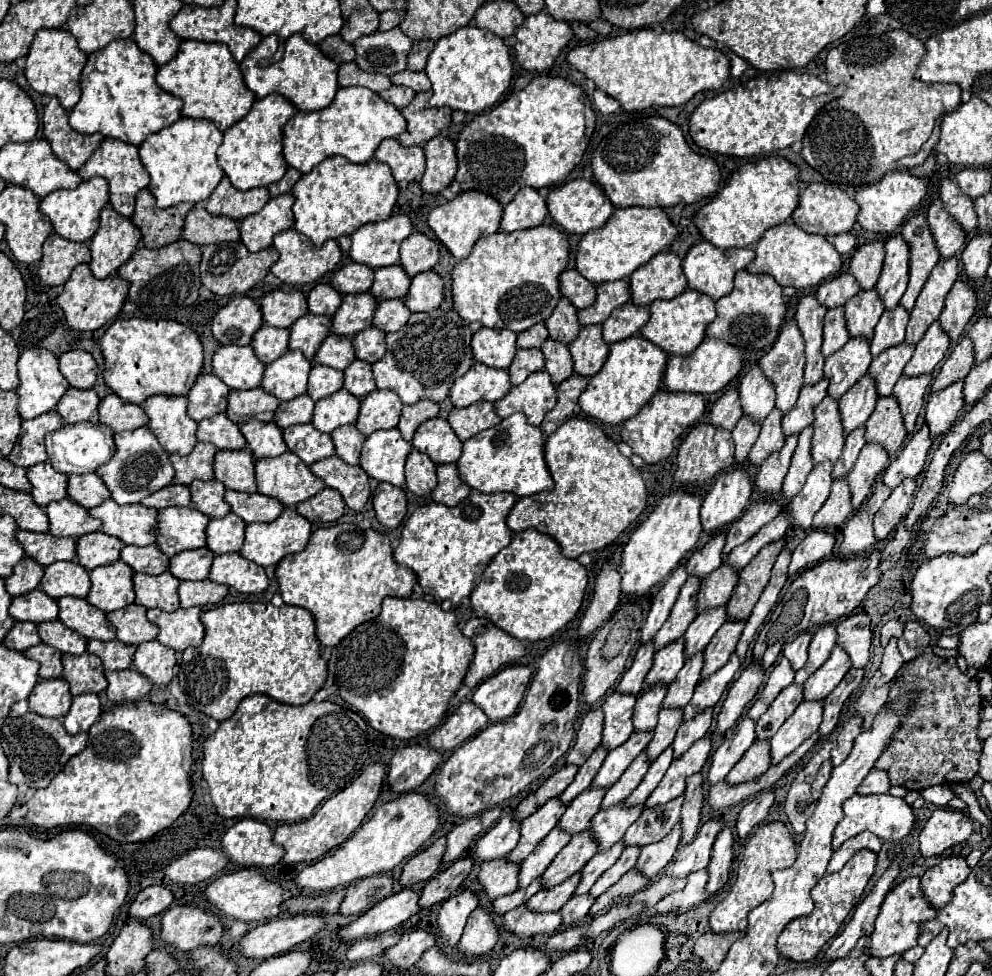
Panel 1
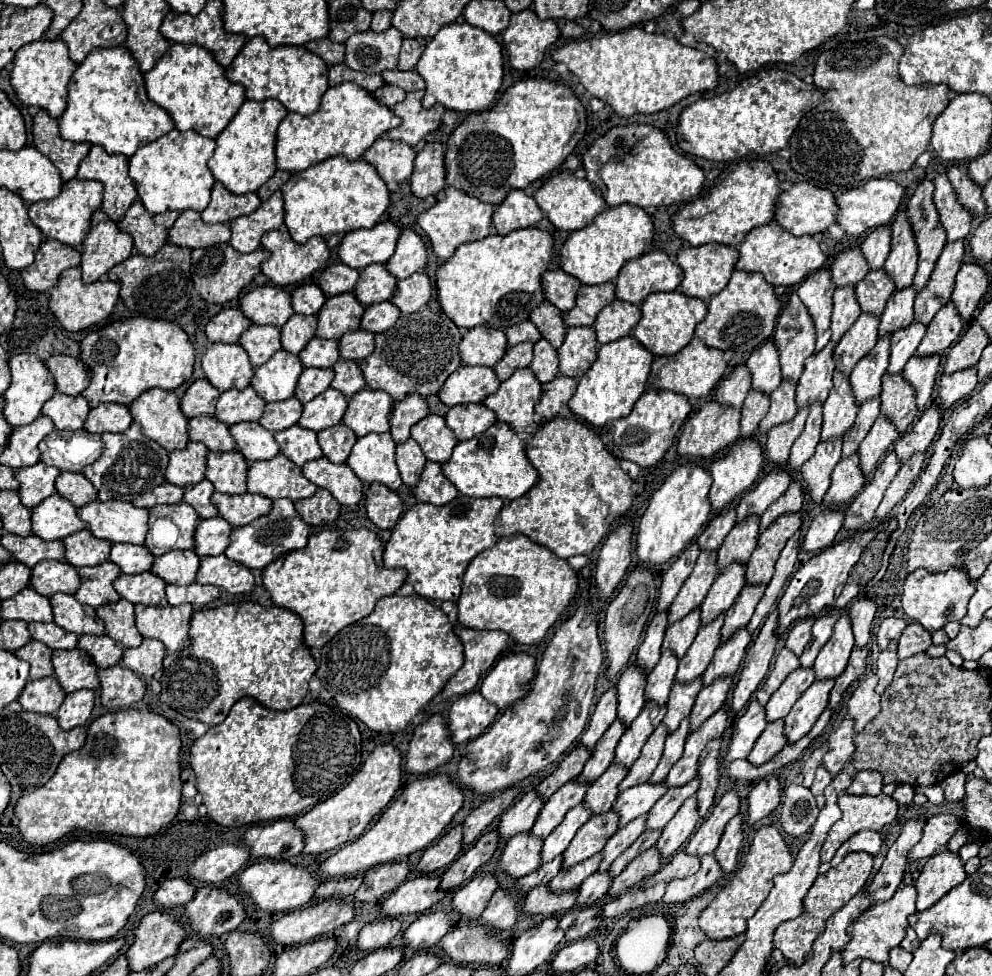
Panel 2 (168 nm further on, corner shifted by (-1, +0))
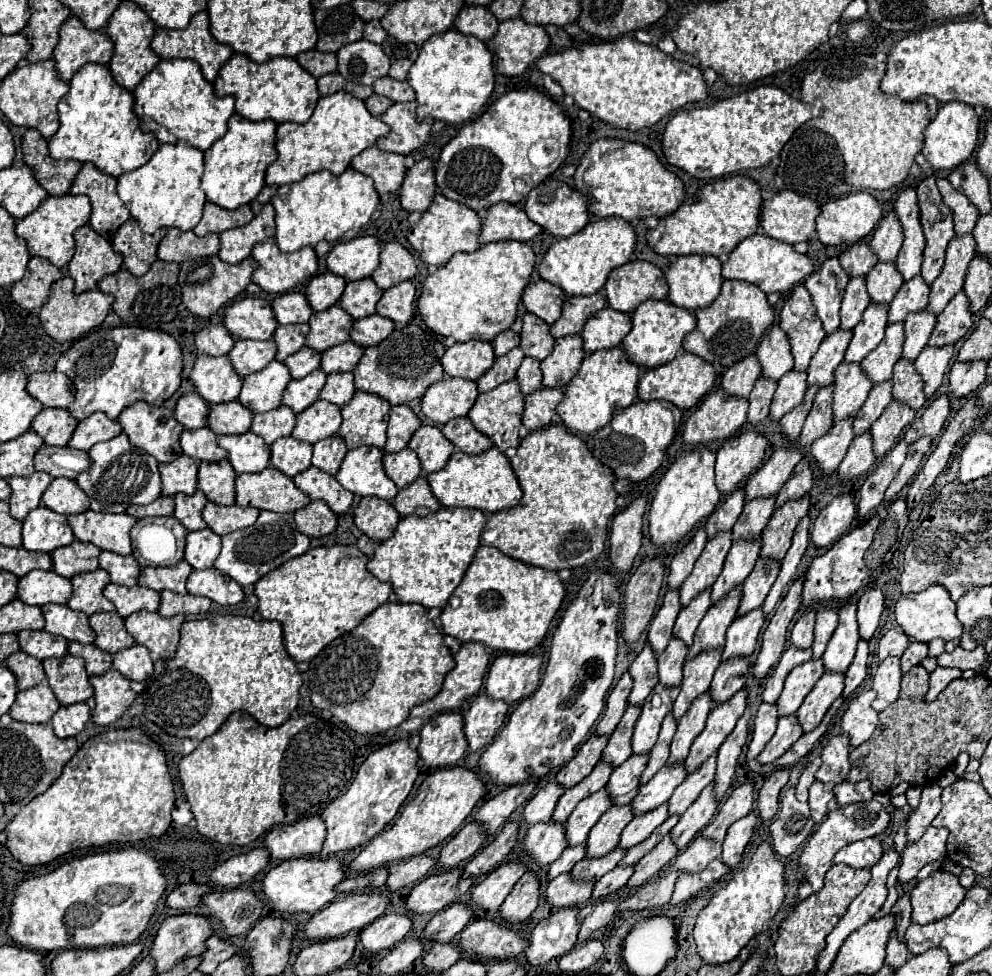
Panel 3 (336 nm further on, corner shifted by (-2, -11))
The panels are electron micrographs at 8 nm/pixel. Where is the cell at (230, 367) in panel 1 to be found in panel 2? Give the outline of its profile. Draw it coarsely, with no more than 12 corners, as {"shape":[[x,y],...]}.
{"shape":[[213,343],[201,367],[219,389],[245,389],[255,367],[241,345]]}

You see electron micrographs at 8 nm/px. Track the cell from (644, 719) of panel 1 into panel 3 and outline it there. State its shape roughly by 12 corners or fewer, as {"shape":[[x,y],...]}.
{"shape":[[676,636],[658,656],[658,676],[666,686],[682,682],[688,646]]}

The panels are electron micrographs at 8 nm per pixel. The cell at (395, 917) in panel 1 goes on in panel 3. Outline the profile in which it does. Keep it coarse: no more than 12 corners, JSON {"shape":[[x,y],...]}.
{"shape":[[458,868],[428,876],[412,888],[406,908],[440,912],[470,890]]}

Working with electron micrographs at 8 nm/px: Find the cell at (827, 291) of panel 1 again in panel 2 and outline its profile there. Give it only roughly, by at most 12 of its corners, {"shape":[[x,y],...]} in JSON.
{"shape":[[859,249],[843,251],[831,265],[833,287],[857,285],[869,267]]}

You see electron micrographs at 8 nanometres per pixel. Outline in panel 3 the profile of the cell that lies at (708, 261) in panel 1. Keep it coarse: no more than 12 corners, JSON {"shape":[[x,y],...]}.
{"shape":[[680,256],[668,302],[710,306],[724,282],[716,256]]}

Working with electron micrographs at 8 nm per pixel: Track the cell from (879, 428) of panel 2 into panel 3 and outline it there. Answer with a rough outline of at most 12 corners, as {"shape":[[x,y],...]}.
{"shape":[[892,400],[872,424],[874,454],[882,458],[916,418]]}

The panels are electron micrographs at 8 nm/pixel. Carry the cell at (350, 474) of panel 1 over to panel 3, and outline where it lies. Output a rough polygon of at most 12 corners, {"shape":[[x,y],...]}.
{"shape":[[310,466],[294,484],[312,500],[324,500],[336,514],[352,506],[334,476]]}

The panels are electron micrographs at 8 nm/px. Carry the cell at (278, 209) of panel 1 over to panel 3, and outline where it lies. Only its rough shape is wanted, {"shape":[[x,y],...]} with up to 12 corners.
{"shape":[[268,202],[250,224],[220,232],[218,258],[238,264],[274,238]]}

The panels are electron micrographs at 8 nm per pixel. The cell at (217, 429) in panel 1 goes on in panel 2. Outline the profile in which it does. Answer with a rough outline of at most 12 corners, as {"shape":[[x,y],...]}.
{"shape":[[193,417],[191,441],[209,451],[233,451],[229,427],[217,417]]}

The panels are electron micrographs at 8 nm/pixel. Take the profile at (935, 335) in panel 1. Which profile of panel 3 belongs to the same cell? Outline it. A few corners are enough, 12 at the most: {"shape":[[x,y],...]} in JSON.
{"shape":[[958,292],[938,314],[928,344],[956,344],[972,326],[968,296]]}

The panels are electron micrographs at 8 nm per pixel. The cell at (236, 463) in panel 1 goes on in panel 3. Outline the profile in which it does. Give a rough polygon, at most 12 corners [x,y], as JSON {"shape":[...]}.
{"shape":[[228,460],[198,464],[198,490],[214,504],[234,504]]}

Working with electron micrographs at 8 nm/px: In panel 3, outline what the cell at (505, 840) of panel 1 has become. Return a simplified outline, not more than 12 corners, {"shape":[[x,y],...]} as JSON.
{"shape":[[550,780],[524,808],[524,822],[552,818],[564,788]]}

